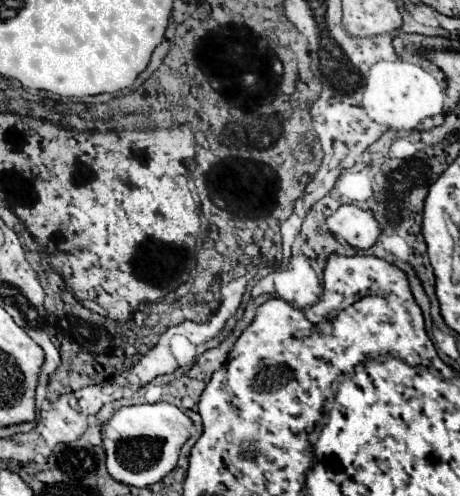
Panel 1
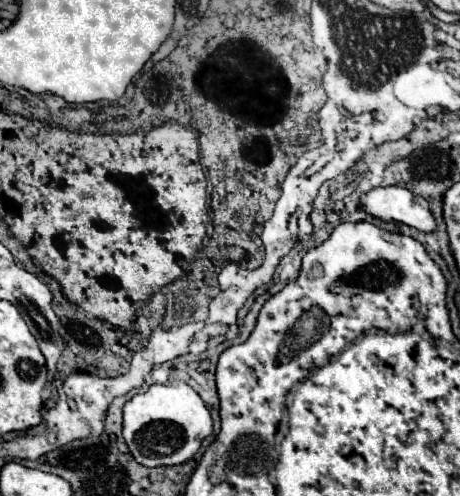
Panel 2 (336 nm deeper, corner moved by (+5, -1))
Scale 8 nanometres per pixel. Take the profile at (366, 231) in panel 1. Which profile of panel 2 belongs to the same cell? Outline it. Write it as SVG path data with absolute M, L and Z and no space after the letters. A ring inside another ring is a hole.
M403 186L373 188L361 200L361 206L375 218L395 220L413 226L421 232L433 232L437 228L431 210L415 200L415 196Z

